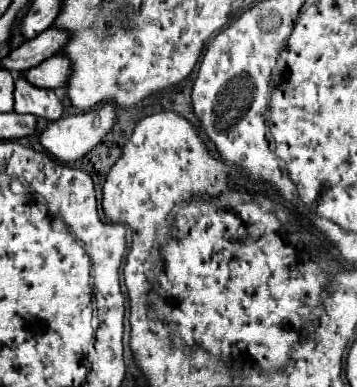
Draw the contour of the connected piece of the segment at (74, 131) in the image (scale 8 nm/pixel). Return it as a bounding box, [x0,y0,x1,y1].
[40,104,116,162]

